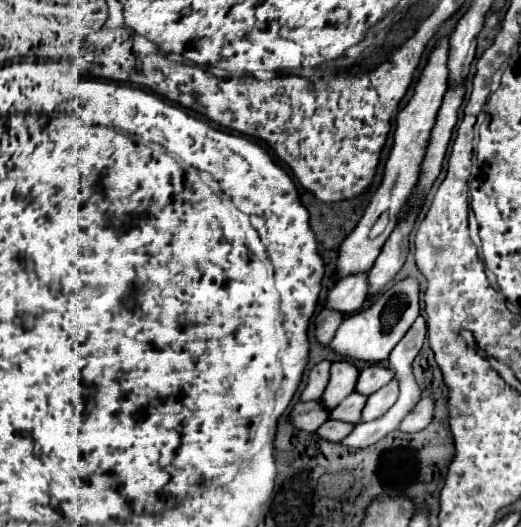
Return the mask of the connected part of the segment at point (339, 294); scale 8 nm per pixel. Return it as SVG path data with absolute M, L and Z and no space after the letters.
M352 275L348 279L342 279L334 285L334 289L330 289L324 307L342 315L352 315L364 307L366 289L366 275Z

